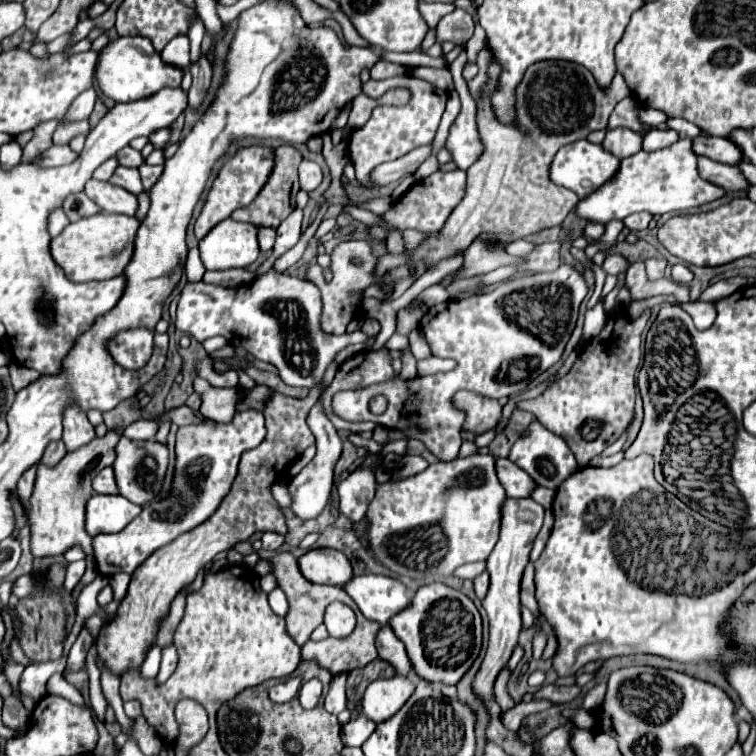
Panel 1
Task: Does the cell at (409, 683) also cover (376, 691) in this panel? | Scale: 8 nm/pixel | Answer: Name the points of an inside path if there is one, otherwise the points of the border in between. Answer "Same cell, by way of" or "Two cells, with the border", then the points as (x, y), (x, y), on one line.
Same cell, by way of (378, 697)

